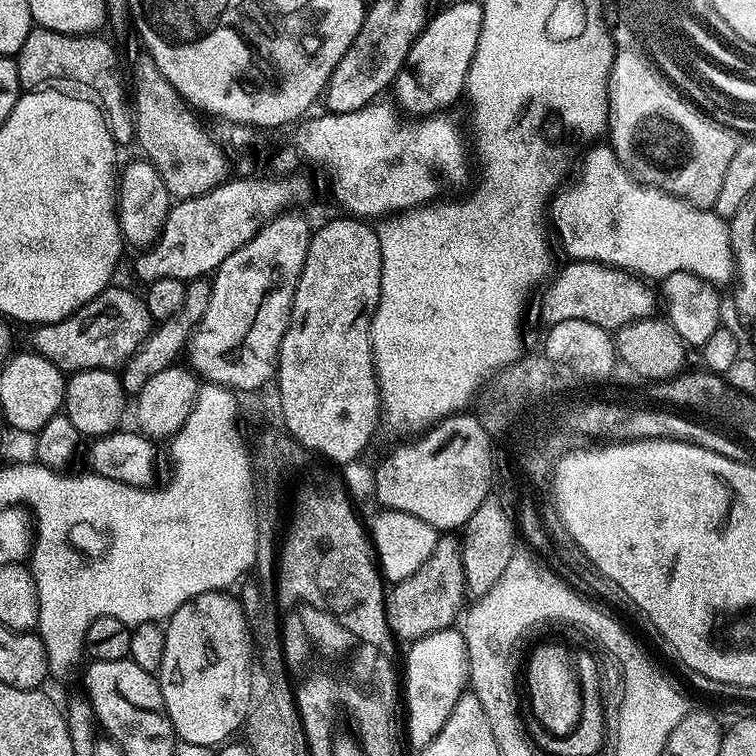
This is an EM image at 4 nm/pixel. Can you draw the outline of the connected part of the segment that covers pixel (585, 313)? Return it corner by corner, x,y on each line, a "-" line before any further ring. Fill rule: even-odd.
573,260
547,281
548,289
540,296
540,316
545,325
561,324
567,320
594,322
598,326
615,330
635,320
644,320
658,308
658,296
643,281
607,264
589,260

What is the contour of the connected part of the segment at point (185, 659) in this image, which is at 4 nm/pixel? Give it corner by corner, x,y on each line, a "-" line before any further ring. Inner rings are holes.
227,591
187,600
166,621
166,654
158,673
166,715
185,744
220,746
245,727
254,703
250,616

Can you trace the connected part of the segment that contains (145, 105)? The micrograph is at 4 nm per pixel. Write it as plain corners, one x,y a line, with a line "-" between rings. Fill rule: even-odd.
139,50
130,60
133,112
136,139
143,159
148,160
166,182
168,195
176,200
189,200
214,190
230,176
230,160
192,116
193,111
160,70
146,50

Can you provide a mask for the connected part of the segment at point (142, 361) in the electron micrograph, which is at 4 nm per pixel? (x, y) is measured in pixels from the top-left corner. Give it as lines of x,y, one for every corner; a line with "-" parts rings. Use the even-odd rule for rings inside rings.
207,279
187,281
188,289
186,290
186,302
182,302
182,310
178,310
178,314
174,314
174,318
159,321
149,332
147,338
142,341
137,352
124,365
119,373
120,384
124,387
125,393
139,394
146,382
150,382
150,378
154,378
154,374
166,370
181,358
180,351
184,347
189,347
190,341
193,339
193,333
196,332
206,314
207,303
210,302
212,285

